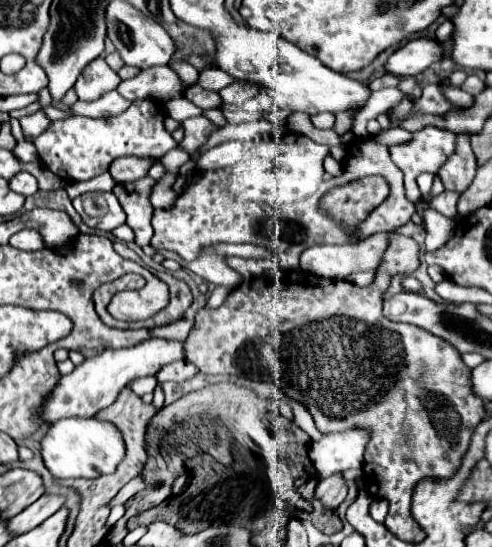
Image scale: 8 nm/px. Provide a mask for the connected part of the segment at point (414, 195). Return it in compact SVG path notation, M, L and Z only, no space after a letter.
M427 126L413 134L413 142L403 146L391 146L391 158L405 174L405 194L413 204L421 202L417 188L417 176L423 172L437 172L445 160L455 152L457 134L441 128Z

